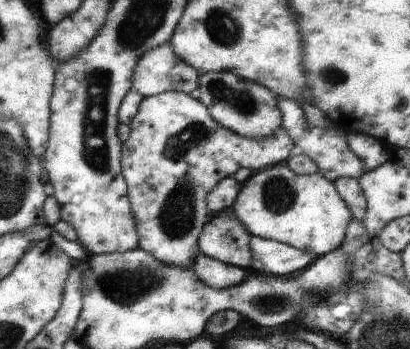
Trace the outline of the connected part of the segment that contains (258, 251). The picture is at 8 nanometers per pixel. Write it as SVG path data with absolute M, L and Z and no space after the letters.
M258 236L249 239L251 266L254 273L267 273L273 277L299 273L315 262L315 255L275 240Z

